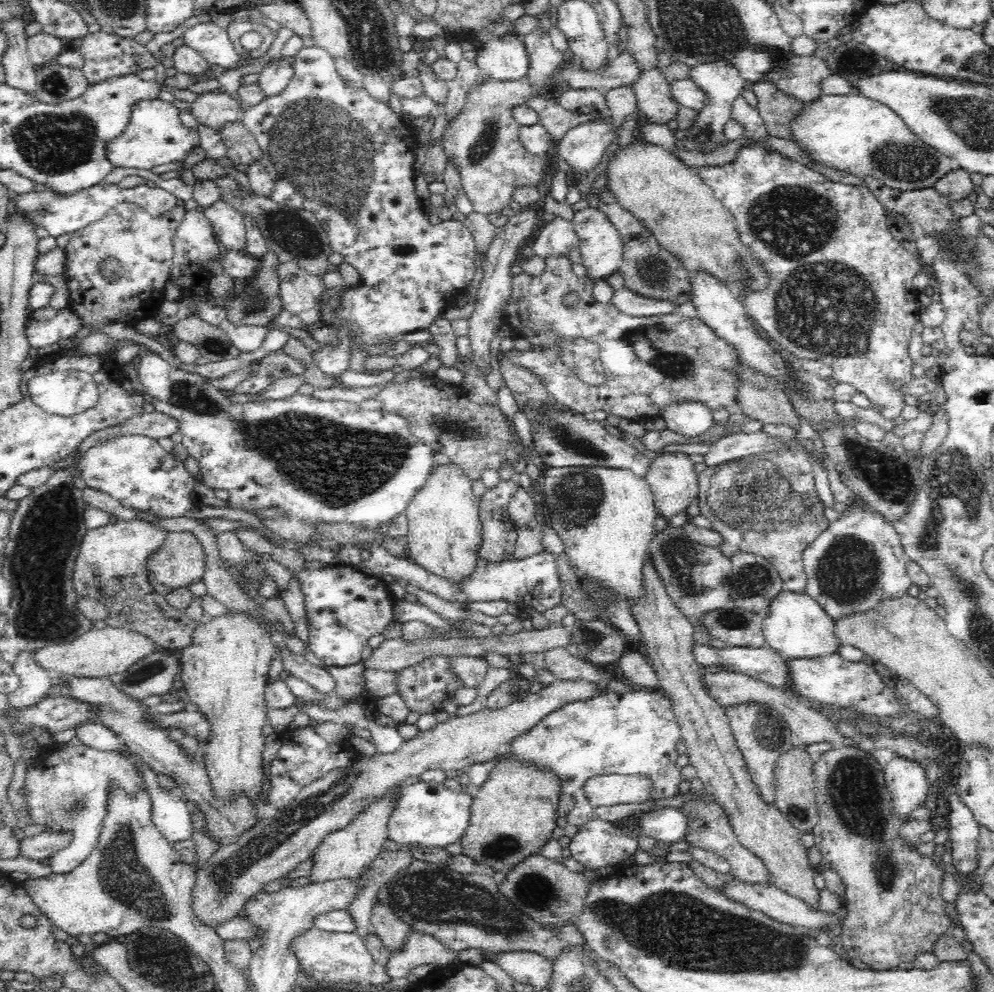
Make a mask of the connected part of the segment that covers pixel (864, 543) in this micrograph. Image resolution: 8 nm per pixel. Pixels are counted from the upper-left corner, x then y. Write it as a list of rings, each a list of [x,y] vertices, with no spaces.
[[[856,496],[856,502],[850,504],[837,520],[829,522],[826,530],[803,550],[803,567],[808,576],[806,593],[822,605],[830,617],[838,620],[844,615],[865,611],[886,595],[897,597],[907,593],[912,586],[912,579],[907,573],[908,561],[896,527],[861,496]]]

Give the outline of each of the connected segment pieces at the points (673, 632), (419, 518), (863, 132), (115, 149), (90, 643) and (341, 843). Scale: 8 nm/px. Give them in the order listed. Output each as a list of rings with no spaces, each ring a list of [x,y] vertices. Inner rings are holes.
[[[649,560],[645,562],[643,580],[648,604],[634,604],[631,613],[644,639],[646,656],[657,672],[660,694],[670,698],[680,738],[686,744],[689,764],[695,768],[706,793],[726,813],[740,844],[764,860],[774,876],[776,887],[818,908],[820,893],[814,885],[815,870],[808,850],[801,842],[800,830],[792,826],[775,802],[769,803],[762,797],[738,748],[725,707],[710,695],[704,685],[704,672],[693,651],[696,646],[694,625],[668,596],[662,579]]]
[[[449,463],[437,465],[428,478],[424,489],[414,498],[408,506],[405,516],[408,519],[407,557],[414,561],[420,568],[433,576],[443,578],[450,584],[462,584],[466,578],[470,578],[477,568],[482,546],[482,521],[480,520],[479,498],[474,496],[472,481],[462,472],[458,465]]]
[[[862,91],[848,96],[825,95],[816,104],[804,106],[792,124],[790,135],[792,135],[790,139],[794,139],[796,143],[808,149],[813,160],[848,171],[856,176],[872,175],[886,186],[898,190],[934,189],[938,180],[958,168],[949,156],[928,146],[914,134],[896,111],[880,101],[866,97]]]
[[[146,100],[132,110],[132,120],[122,136],[108,144],[108,157],[115,168],[151,170],[154,166],[183,163],[200,146],[199,136],[180,121],[180,110],[172,102]]]
[[[92,628],[82,636],[70,642],[52,642],[36,653],[36,660],[42,667],[57,674],[70,673],[72,675],[88,675],[88,677],[108,677],[120,674],[130,666],[140,662],[142,658],[163,650],[154,640],[140,631],[128,628]]]
[[[398,785],[388,787],[379,797],[370,801],[361,811],[358,811],[351,821],[341,829],[330,831],[323,839],[319,850],[312,855],[314,865],[307,882],[326,882],[338,878],[352,878],[363,876],[371,868],[371,863],[384,850],[384,842],[387,839],[387,822],[394,808],[400,800],[400,788]]]

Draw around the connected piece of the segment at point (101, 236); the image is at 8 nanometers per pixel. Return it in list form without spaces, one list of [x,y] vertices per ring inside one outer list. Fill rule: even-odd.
[[[124,202],[110,209],[104,218],[71,234],[64,246],[64,277],[68,284],[68,307],[82,319],[83,325],[99,327],[108,321],[120,321],[134,325],[158,312],[160,304],[165,299],[165,288],[170,282],[169,275],[174,254],[172,240],[186,211],[184,205],[176,205],[162,216],[154,217],[131,202]],[[108,258],[113,258],[117,262],[118,278],[108,279],[102,276],[102,266]]]

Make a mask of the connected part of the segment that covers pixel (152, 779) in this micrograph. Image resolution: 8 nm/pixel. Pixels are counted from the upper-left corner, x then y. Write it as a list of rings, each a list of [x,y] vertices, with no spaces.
[[[142,759],[138,760],[138,767],[142,779],[146,779],[146,792],[152,797],[152,820],[163,838],[172,844],[191,839],[193,828],[189,805],[173,796],[170,790],[161,788],[156,774]]]

